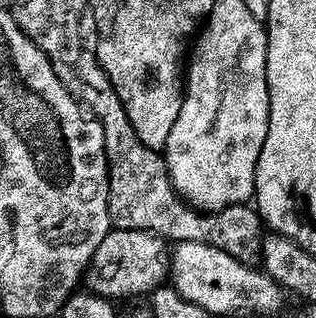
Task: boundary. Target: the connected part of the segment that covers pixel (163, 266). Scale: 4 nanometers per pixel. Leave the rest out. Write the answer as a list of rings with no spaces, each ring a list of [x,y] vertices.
[[[110,229],[101,240],[91,264],[85,271],[85,286],[100,298],[131,298],[134,294],[150,295],[151,291],[164,285],[169,274],[169,250],[164,239],[148,230]]]

